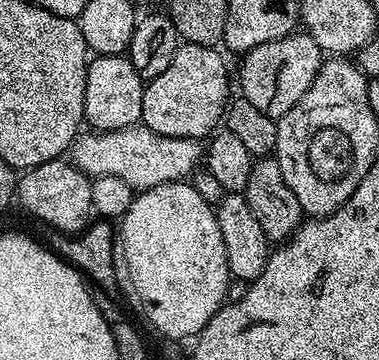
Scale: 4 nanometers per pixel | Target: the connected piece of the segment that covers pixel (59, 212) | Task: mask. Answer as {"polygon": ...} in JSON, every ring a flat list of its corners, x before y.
{"polygon":[[70,159,50,160,36,168,28,168,17,180,17,204,43,224,48,224,59,234,78,234,92,223,92,177,75,167]]}

